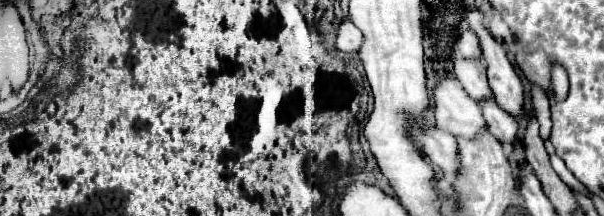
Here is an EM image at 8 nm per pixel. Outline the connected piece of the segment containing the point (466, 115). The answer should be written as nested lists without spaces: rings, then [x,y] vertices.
[[[453,78],[441,80],[435,88],[435,118],[437,128],[455,138],[473,140],[487,128],[479,104],[473,102]]]

